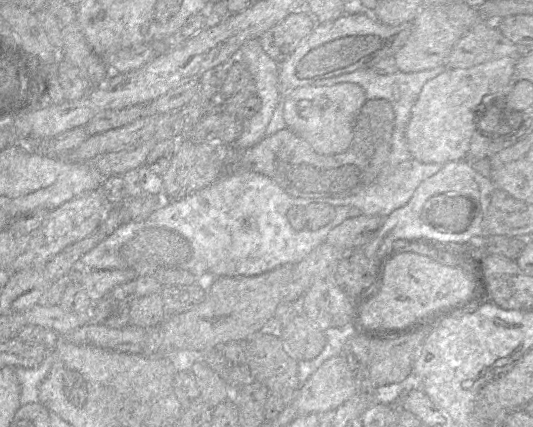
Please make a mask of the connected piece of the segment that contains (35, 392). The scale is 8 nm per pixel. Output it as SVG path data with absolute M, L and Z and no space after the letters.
M49 353L36 368L16 368L16 376L20 384L21 407L39 401L39 389L53 365L53 353Z

